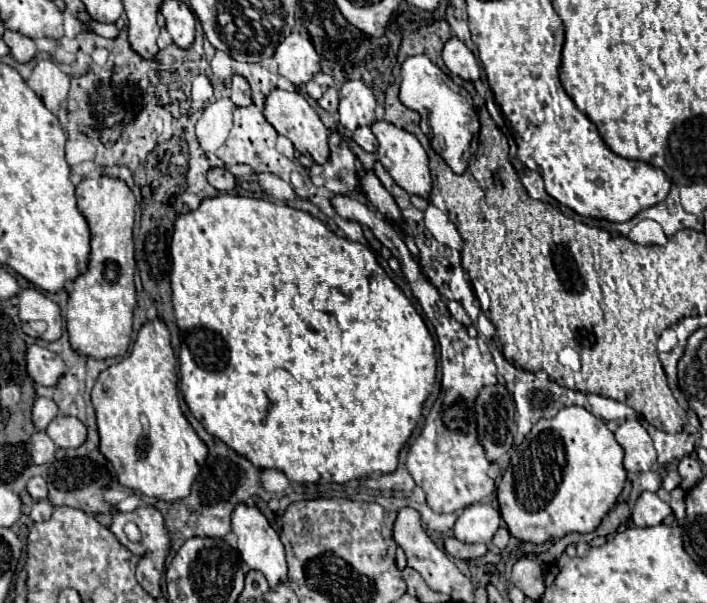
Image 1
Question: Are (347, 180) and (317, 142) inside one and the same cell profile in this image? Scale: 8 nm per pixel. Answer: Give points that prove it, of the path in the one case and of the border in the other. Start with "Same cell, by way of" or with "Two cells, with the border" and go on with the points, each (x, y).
Two cells, with the border (314, 164), (324, 165), (325, 163), (327, 163), (327, 161), (329, 161), (329, 131)

